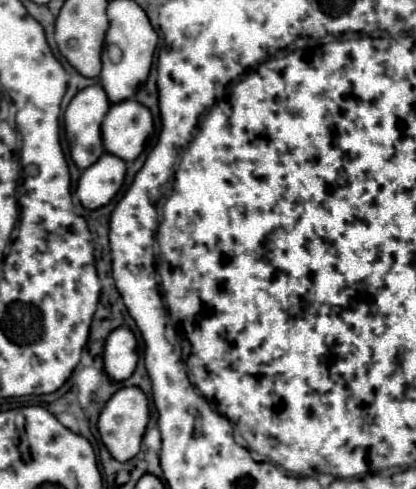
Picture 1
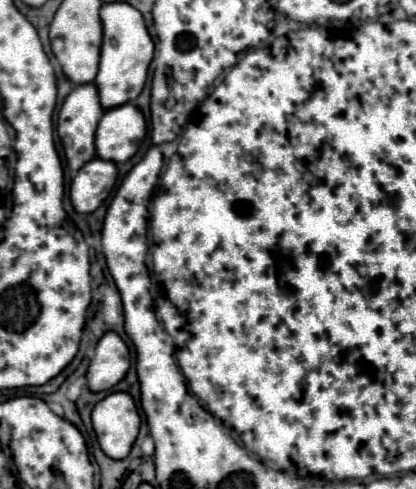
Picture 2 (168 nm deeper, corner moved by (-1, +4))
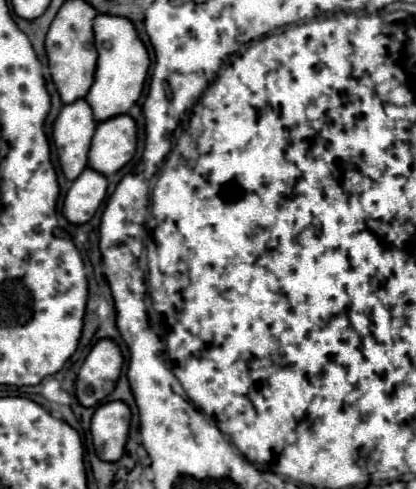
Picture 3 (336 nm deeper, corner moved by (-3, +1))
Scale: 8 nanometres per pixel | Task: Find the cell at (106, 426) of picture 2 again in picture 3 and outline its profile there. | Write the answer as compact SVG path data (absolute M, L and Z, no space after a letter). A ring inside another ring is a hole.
M105 402L95 410L91 434L99 460L117 462L121 458L127 442L129 422L131 412L125 402Z

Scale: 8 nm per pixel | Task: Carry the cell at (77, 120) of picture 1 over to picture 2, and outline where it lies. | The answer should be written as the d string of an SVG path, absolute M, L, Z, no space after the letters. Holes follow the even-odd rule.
M85 83L85 85L75 85L69 97L65 99L59 117L57 117L57 133L61 137L63 149L65 149L65 159L69 169L79 171L87 161L91 161L97 151L95 151L95 129L99 123L99 117L103 115L103 107L99 105L99 89L95 83Z

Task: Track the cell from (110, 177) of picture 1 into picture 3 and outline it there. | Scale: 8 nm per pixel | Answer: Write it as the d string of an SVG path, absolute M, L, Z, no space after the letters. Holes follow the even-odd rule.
M85 168L77 180L73 180L65 202L63 216L71 224L85 224L93 218L107 192L107 178L91 168Z

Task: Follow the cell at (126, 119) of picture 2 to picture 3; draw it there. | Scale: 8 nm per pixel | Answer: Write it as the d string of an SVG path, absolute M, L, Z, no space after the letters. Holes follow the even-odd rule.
M127 114L99 122L89 148L89 168L103 176L123 168L135 154L135 132L135 122Z

